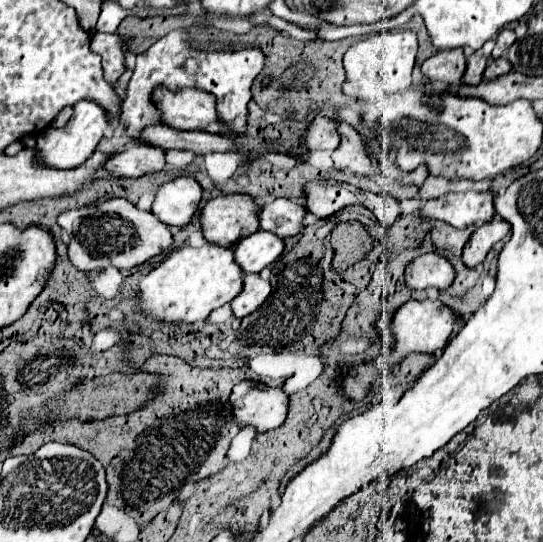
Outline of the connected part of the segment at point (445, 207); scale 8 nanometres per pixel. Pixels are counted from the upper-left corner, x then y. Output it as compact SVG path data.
M450 192L442 200L430 200L422 206L420 216L426 220L442 220L458 230L476 222L490 222L494 218L494 198L476 192Z

